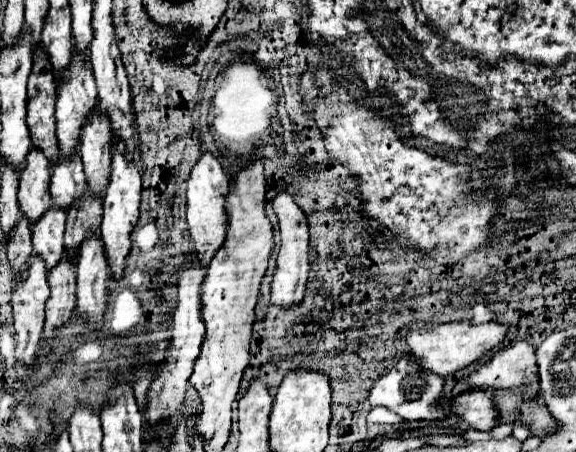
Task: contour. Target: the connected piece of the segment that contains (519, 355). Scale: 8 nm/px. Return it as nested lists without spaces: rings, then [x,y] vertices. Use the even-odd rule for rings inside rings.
[[[514,341],[510,347],[498,349],[490,361],[482,363],[476,373],[470,373],[462,381],[480,389],[496,387],[536,395],[540,391],[540,379],[534,347],[528,341]]]

